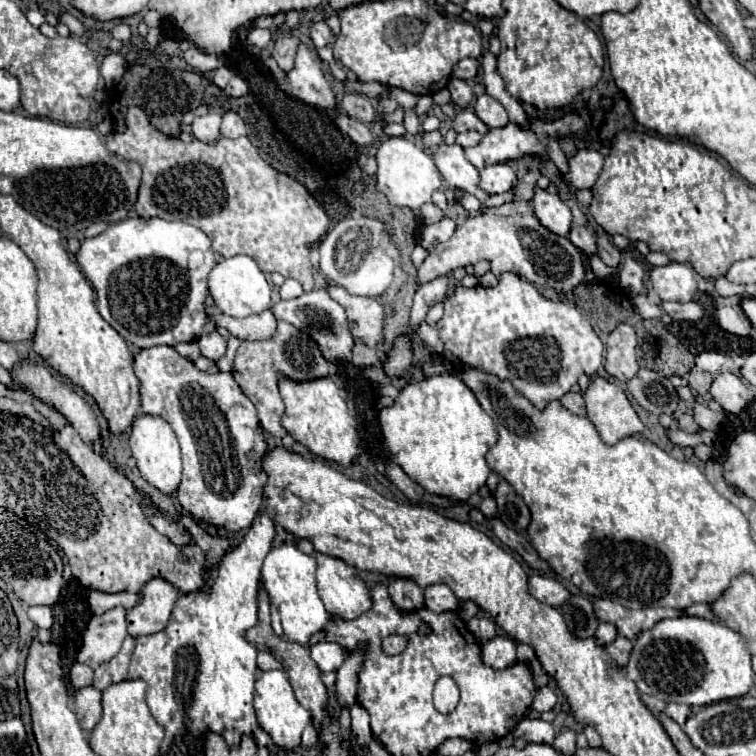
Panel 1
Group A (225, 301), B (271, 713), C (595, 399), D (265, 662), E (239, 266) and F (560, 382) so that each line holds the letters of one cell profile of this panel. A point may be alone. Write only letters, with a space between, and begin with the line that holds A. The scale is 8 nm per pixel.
A E
B
C
D
F

